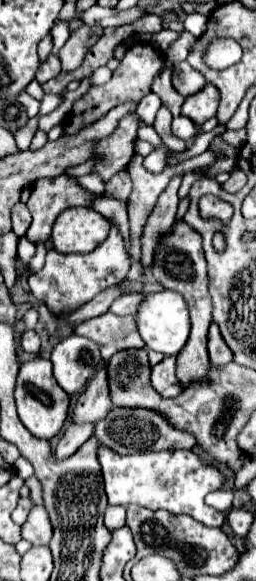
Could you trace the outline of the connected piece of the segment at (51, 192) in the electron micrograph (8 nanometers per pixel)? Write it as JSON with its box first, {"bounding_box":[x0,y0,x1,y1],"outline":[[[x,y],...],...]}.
{"bounding_box":[27,173,95,241],"outline":[[[67,173],[55,179],[39,179],[37,183],[33,183],[33,193],[27,201],[27,207],[33,215],[31,227],[27,231],[27,239],[47,241],[51,237],[51,227],[63,209],[77,205],[91,207],[93,199],[95,195],[79,187],[77,177],[71,177]]]}

